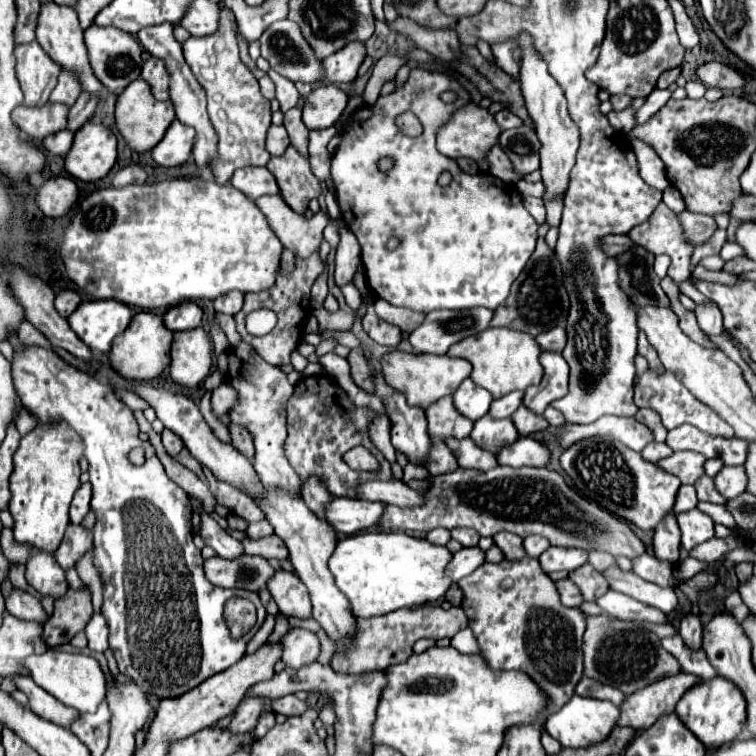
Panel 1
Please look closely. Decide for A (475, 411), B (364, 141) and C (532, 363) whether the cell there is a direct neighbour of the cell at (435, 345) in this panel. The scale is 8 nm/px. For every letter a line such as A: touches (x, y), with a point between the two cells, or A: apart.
A: apart
B: touches (461, 309)
C: touches (467, 337)

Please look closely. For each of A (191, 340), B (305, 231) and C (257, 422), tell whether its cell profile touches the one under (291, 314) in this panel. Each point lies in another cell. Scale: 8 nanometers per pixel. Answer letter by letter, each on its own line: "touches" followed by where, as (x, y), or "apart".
A: apart
B: touches (306, 257)
C: touches (260, 355)

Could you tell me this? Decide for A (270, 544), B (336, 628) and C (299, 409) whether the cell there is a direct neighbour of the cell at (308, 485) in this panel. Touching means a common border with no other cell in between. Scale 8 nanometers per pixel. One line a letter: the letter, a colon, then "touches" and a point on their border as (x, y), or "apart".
A: apart
B: touches (309, 508)
C: touches (321, 483)

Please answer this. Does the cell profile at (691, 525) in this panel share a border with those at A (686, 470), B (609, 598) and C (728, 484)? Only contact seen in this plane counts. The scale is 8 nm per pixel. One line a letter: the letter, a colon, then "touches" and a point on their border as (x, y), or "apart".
A: apart
B: apart
C: apart

